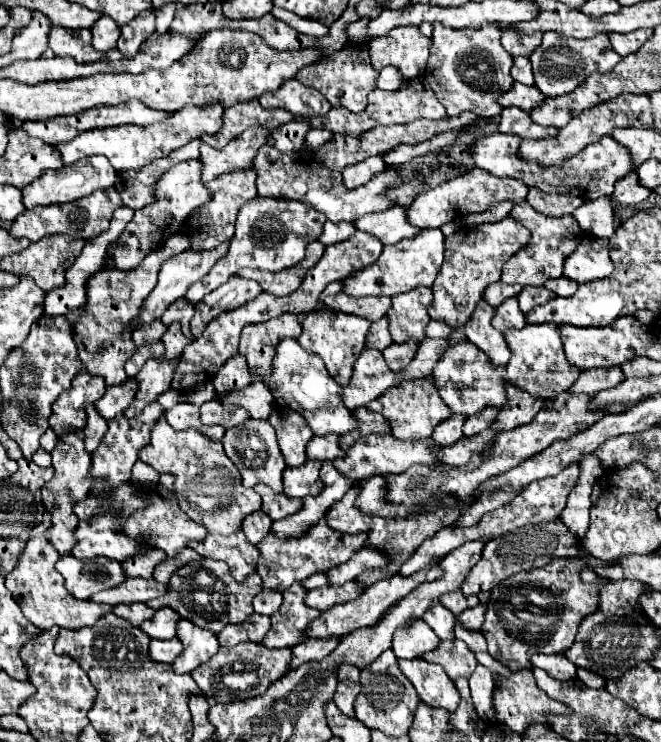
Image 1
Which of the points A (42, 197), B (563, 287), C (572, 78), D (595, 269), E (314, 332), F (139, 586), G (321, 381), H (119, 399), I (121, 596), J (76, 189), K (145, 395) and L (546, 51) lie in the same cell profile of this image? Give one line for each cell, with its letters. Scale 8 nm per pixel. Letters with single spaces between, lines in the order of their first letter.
A J
B
C L
D
E
F I
G
H
K

